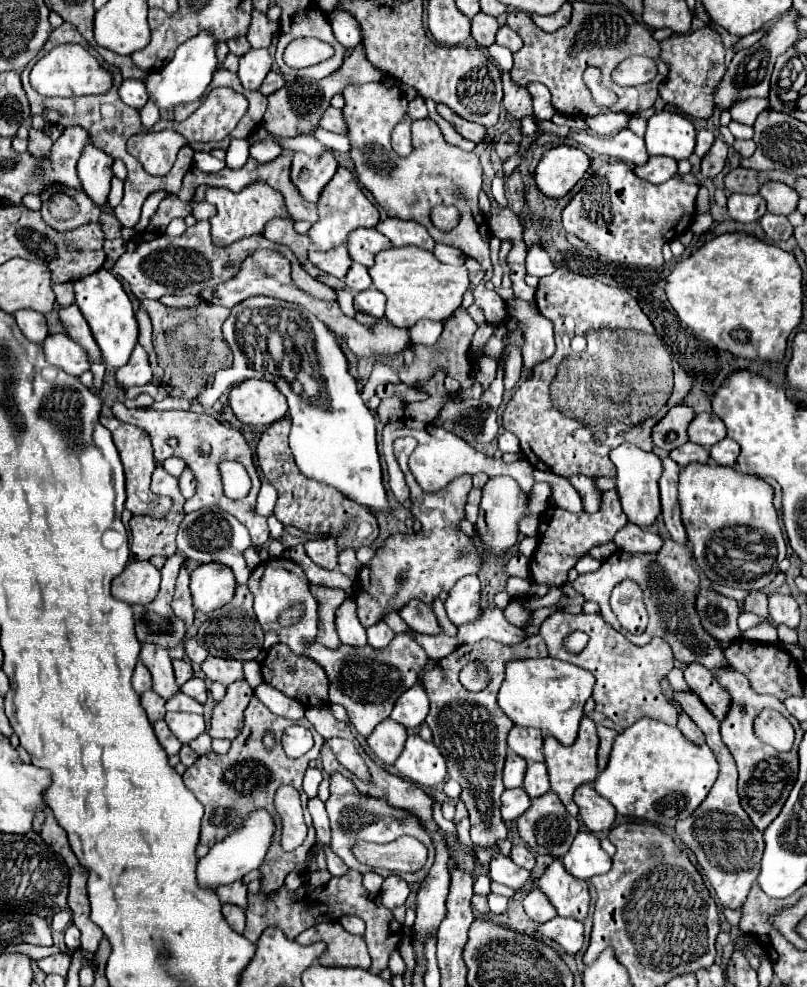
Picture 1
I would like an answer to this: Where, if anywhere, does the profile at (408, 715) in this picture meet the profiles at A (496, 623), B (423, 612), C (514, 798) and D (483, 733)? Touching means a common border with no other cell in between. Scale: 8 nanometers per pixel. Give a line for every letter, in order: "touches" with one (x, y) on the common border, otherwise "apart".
A: apart
B: apart
C: apart
D: touches (429, 702)

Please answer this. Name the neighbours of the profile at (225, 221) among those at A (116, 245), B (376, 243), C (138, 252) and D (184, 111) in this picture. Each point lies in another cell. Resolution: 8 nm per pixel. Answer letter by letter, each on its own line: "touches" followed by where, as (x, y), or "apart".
A: apart
B: apart
C: touches (230, 243)
D: apart

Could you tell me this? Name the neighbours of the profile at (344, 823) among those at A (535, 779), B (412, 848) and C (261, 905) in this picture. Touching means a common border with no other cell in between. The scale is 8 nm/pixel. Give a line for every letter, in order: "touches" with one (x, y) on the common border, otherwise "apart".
A: apart
B: touches (423, 845)
C: touches (356, 870)

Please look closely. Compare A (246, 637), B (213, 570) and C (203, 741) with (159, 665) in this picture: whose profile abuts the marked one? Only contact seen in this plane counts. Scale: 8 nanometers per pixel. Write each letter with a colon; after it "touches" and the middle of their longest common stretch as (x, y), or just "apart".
A: apart
B: apart
C: apart

